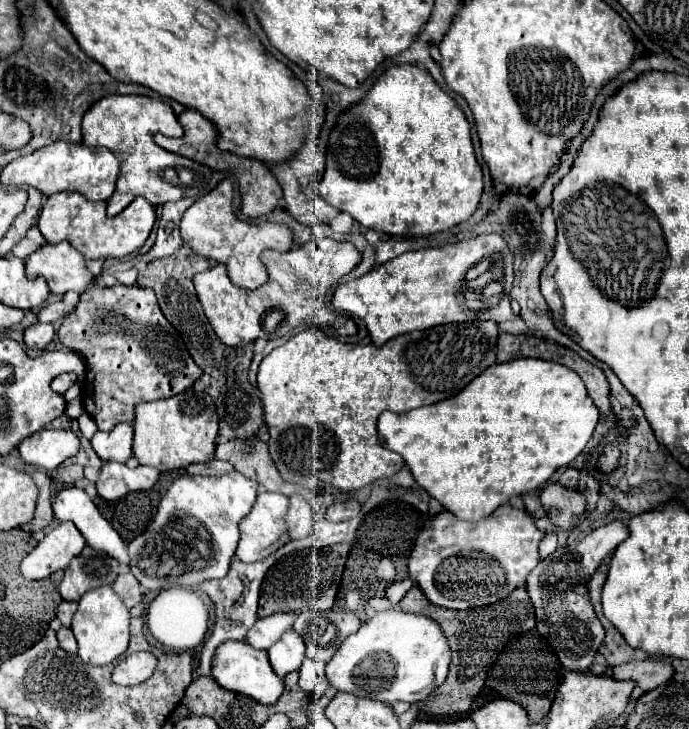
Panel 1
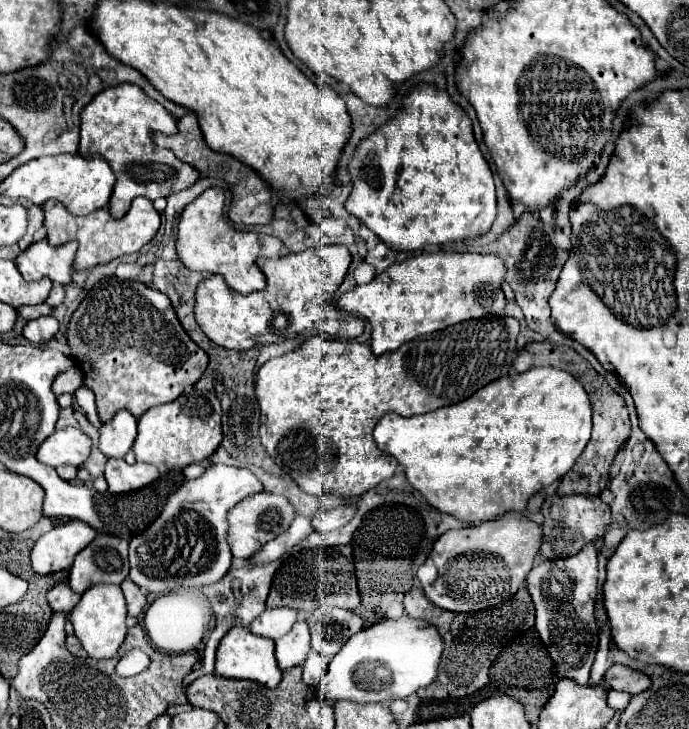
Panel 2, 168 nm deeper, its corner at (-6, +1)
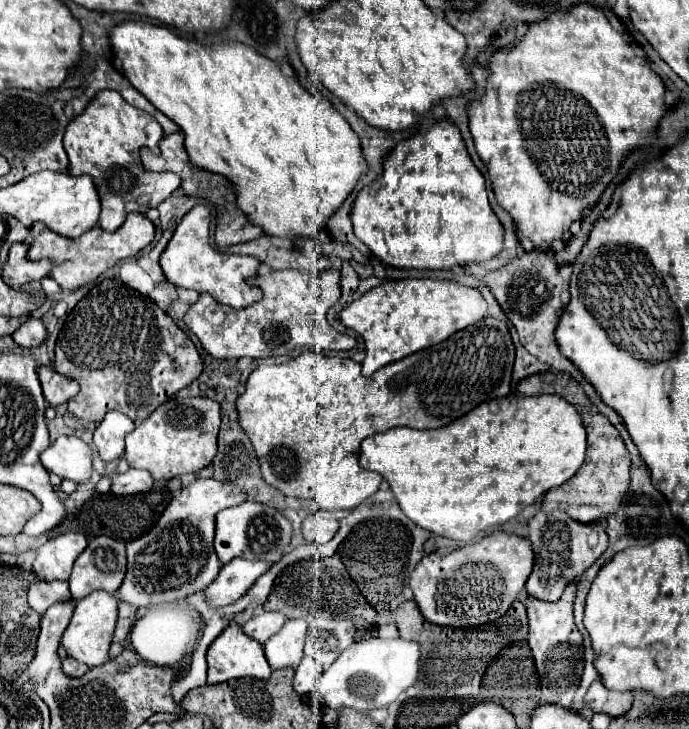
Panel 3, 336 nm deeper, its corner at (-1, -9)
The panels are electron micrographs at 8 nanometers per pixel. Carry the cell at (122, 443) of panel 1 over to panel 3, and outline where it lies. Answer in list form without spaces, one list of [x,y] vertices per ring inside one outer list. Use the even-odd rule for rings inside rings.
[[[109,411],[105,419],[93,431],[99,457],[103,461],[115,461],[125,453],[125,435],[133,431],[133,421],[121,411]]]

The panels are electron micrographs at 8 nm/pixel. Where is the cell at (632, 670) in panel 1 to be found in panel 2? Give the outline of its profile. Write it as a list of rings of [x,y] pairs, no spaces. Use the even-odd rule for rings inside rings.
[[[614,663],[606,673],[604,673],[604,683],[610,689],[616,691],[626,691],[630,695],[638,695],[650,687],[650,679],[642,673],[636,673],[624,665]]]

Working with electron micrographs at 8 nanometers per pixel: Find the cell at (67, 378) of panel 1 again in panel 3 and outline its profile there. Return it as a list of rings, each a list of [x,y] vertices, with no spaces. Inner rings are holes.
[[[39,367],[39,381],[43,387],[43,397],[51,407],[67,403],[73,395],[79,393],[79,383],[57,373],[53,367]]]

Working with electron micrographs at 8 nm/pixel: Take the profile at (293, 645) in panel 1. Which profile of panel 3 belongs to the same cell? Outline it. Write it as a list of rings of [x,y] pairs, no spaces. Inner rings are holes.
[[[289,619],[283,629],[265,643],[265,657],[271,669],[297,667],[303,657],[303,643],[307,633],[305,619]]]

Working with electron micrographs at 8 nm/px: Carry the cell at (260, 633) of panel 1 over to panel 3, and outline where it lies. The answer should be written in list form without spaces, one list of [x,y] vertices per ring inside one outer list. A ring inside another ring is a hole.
[[[261,613],[261,615],[253,617],[251,621],[247,621],[243,631],[245,631],[245,635],[253,637],[259,643],[267,643],[267,639],[273,633],[281,631],[285,621],[287,621],[287,617],[283,613]]]

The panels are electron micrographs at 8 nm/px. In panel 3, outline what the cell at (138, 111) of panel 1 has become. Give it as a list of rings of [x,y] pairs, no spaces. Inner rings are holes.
[[[101,91],[87,109],[69,123],[65,131],[65,151],[69,155],[71,175],[91,175],[101,197],[99,225],[105,231],[117,231],[131,211],[145,213],[149,207],[157,207],[171,193],[181,187],[181,179],[175,173],[155,173],[141,165],[139,149],[147,147],[160,155],[159,142],[163,129],[149,113],[129,105],[117,91]]]

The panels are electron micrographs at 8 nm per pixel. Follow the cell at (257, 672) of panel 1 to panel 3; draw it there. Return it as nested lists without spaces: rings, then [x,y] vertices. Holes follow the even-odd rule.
[[[231,623],[209,647],[207,651],[207,663],[209,663],[209,677],[207,683],[221,683],[229,679],[241,679],[241,677],[253,677],[253,679],[269,679],[271,667],[263,655],[263,645],[255,639],[247,637],[237,623]]]

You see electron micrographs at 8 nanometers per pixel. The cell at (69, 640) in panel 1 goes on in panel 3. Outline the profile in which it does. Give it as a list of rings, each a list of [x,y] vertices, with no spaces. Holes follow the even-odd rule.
[[[65,657],[63,659],[63,671],[67,675],[71,675],[71,677],[81,677],[81,675],[85,675],[89,671],[89,667],[83,665],[83,663],[79,663],[79,661],[75,661],[73,657]]]

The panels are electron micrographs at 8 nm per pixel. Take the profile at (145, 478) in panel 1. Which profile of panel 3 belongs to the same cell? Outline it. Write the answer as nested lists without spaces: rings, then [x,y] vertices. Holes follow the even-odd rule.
[[[129,469],[125,473],[113,471],[111,475],[111,493],[113,495],[137,495],[145,493],[153,485],[153,477],[143,469]]]

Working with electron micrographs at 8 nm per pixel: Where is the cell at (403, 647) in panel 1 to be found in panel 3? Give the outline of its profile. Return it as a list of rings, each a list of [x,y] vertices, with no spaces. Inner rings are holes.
[[[371,637],[365,641],[357,641],[347,647],[327,671],[323,671],[316,685],[316,692],[327,701],[331,709],[351,707],[355,711],[367,713],[371,709],[389,707],[397,699],[397,695],[415,685],[419,675],[419,659],[421,649],[413,641],[405,641],[399,637]]]

